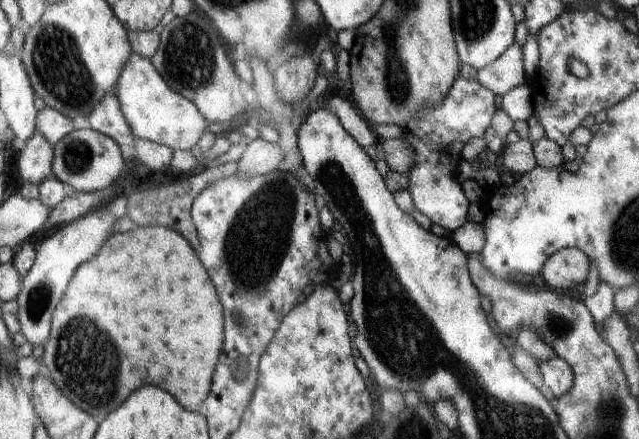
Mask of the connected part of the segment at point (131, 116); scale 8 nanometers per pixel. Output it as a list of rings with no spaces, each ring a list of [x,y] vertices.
[[[134,52],[130,54],[115,88],[118,89],[116,97],[120,102],[121,112],[136,138],[167,145],[172,151],[177,149],[194,151],[206,127],[210,125],[196,105],[187,97],[170,89],[152,62],[140,54]]]

